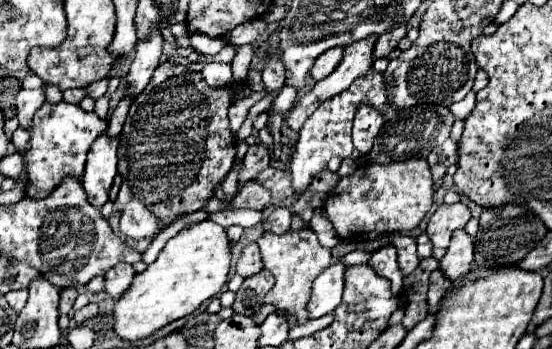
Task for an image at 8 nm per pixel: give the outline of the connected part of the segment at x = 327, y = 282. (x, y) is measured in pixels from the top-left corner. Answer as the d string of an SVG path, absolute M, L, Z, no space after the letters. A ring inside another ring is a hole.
M340 262L328 266L314 282L312 296L308 302L308 320L320 318L328 312L332 312L342 298L342 286L344 286L344 266Z

